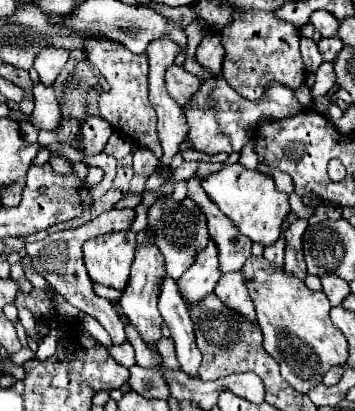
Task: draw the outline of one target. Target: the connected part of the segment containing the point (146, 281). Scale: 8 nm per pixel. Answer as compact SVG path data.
M146 228L146 232L150 236L150 246L138 246L136 248L136 258L132 262L130 280L124 288L122 298L120 298L120 306L122 306L124 314L128 316L128 320L136 326L136 330L140 330L140 338L144 338L144 342L148 342L148 346L152 346L154 354L158 354L156 342L162 338L162 332L160 332L162 318L160 318L160 312L156 308L156 302L158 302L158 286L160 286L160 280L164 278L166 270L164 270L164 258L160 254L160 250L156 248L154 238L152 238L148 228Z

